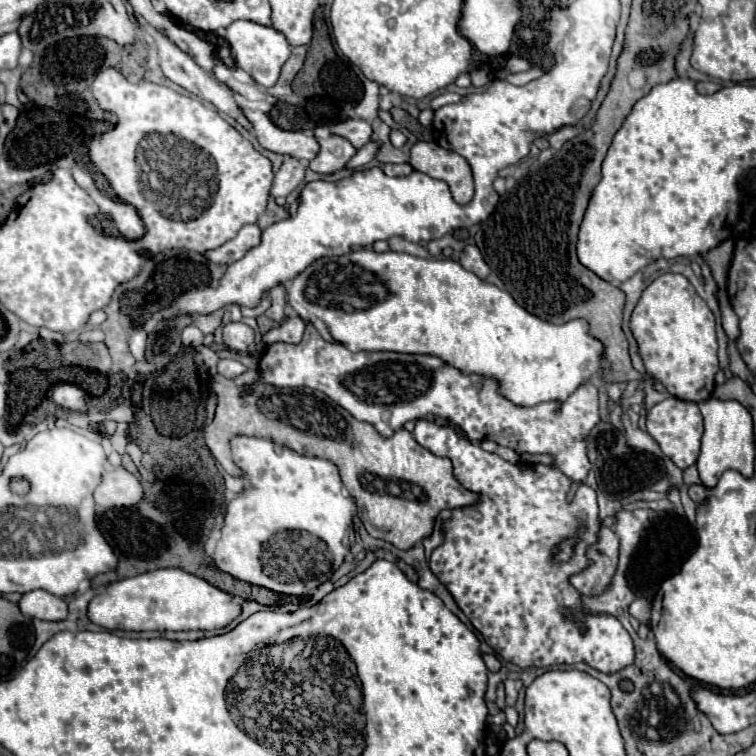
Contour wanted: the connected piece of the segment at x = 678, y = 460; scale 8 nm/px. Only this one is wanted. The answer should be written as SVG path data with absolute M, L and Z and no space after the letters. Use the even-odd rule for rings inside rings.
M666 398L662 402L658 402L656 406L652 406L648 410L648 418L646 418L646 432L658 442L660 450L682 470L692 466L696 462L698 456L698 446L700 446L700 436L702 436L702 414L698 410L696 402L686 402L680 398Z

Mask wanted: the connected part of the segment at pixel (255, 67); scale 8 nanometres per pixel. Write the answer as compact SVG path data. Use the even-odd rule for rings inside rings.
M238 20L226 28L224 38L232 46L236 64L242 66L258 84L262 84L264 88L272 88L276 84L280 68L288 60L292 46L286 42L286 38L282 38L282 34L278 34L278 30L274 30L274 26L262 26L258 22Z

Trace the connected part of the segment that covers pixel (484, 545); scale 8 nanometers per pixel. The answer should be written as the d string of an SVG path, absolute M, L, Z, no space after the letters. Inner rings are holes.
M418 420L414 438L436 456L450 458L454 466L454 478L470 492L480 496L472 506L454 508L450 520L442 522L444 542L432 552L430 570L448 588L458 608L484 636L486 644L506 662L512 662L520 668L548 668L558 664L586 662L604 674L614 674L634 664L634 644L620 620L612 614L586 614L582 610L580 592L570 586L570 576L580 574L590 566L586 550L598 542L598 530L602 522L598 516L596 492L586 482L576 486L554 464L512 464L498 454L482 450L480 444L470 442L464 434L448 424L440 426L434 420ZM580 520L586 522L586 532L582 534L580 544L574 548L574 558L562 564L552 562L552 548L562 538L576 534Z

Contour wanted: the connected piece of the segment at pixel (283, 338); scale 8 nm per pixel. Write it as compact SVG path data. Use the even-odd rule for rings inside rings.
M296 316L296 318L286 318L278 328L266 332L262 336L262 342L266 346L274 344L274 342L286 342L286 344L298 344L302 342L302 336L304 336L304 328L306 324Z

